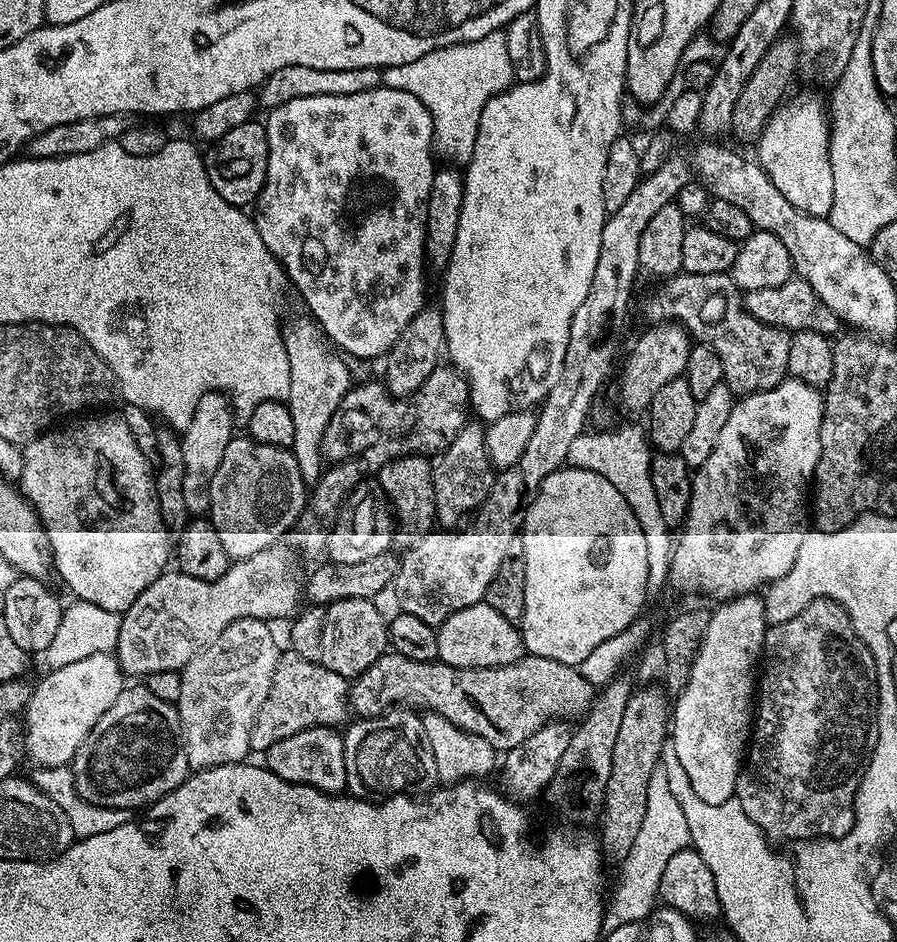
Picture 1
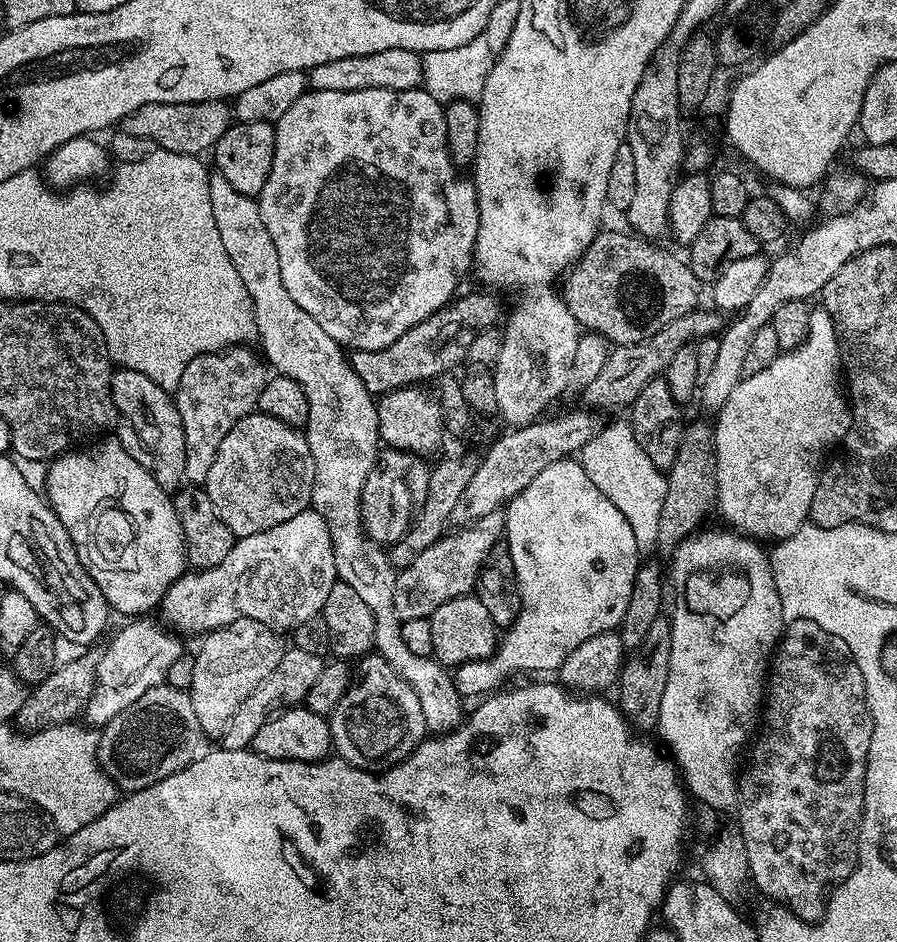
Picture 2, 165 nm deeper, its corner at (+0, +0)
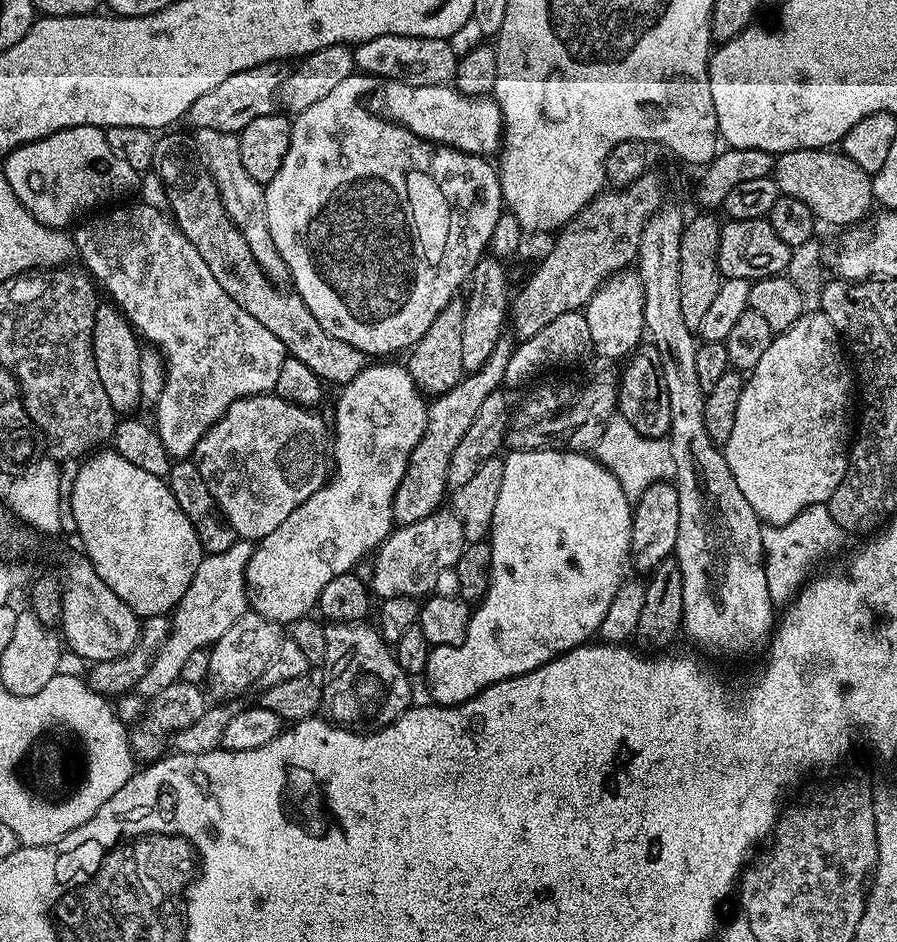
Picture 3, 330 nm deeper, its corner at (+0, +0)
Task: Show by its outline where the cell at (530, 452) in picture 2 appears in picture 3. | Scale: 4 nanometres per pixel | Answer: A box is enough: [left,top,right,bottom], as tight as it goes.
[370,510,465,600]

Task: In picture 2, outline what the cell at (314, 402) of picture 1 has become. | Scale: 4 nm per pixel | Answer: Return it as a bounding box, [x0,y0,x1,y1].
[209,174,466,734]

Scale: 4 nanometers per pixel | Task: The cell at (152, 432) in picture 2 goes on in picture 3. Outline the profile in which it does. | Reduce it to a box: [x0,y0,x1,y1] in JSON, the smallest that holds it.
[92,302,142,414]

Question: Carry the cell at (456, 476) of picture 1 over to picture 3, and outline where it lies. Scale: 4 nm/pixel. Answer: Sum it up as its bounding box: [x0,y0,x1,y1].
[462,254,510,373]

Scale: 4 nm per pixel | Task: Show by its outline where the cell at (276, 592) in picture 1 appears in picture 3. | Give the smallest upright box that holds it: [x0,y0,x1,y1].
[244,362,430,626]

